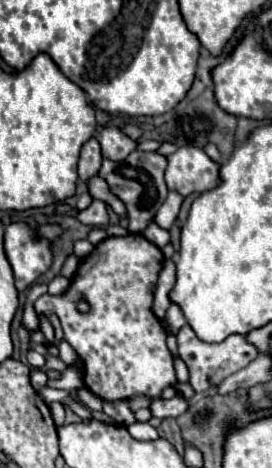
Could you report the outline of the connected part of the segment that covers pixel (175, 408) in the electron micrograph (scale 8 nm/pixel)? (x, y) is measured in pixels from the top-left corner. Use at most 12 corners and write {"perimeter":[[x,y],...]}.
{"perimeter":[[179,395],[167,400],[155,399],[151,415],[159,419],[185,413],[187,399]]}

